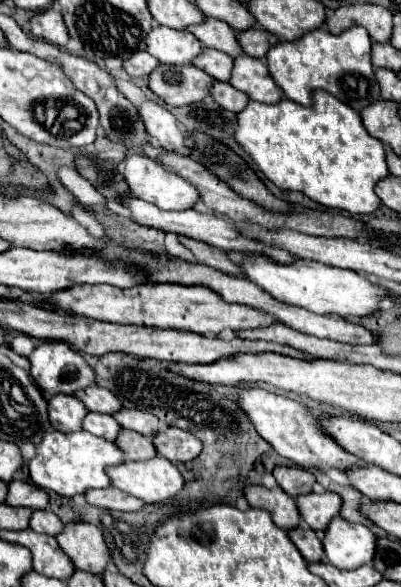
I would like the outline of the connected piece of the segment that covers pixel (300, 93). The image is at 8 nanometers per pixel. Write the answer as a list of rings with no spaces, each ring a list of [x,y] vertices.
[[[352,25],[340,35],[332,35],[320,27],[304,33],[296,41],[280,41],[270,47],[266,53],[266,65],[284,95],[300,105],[310,105],[310,93],[314,89],[324,89],[354,111],[362,111],[366,105],[380,99],[380,87],[370,63],[370,47],[372,41],[364,27]]]

